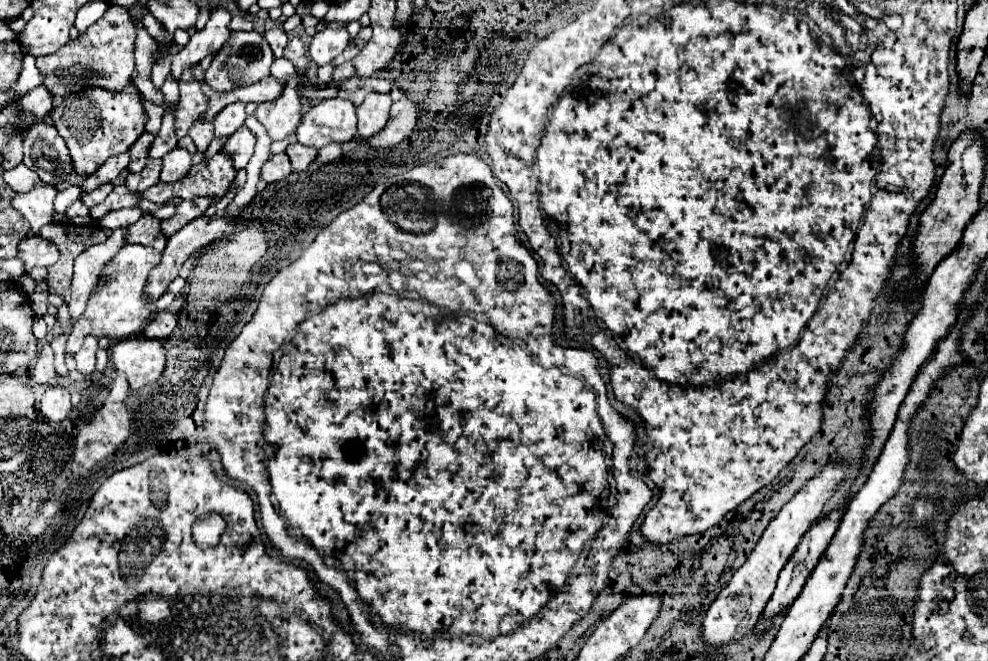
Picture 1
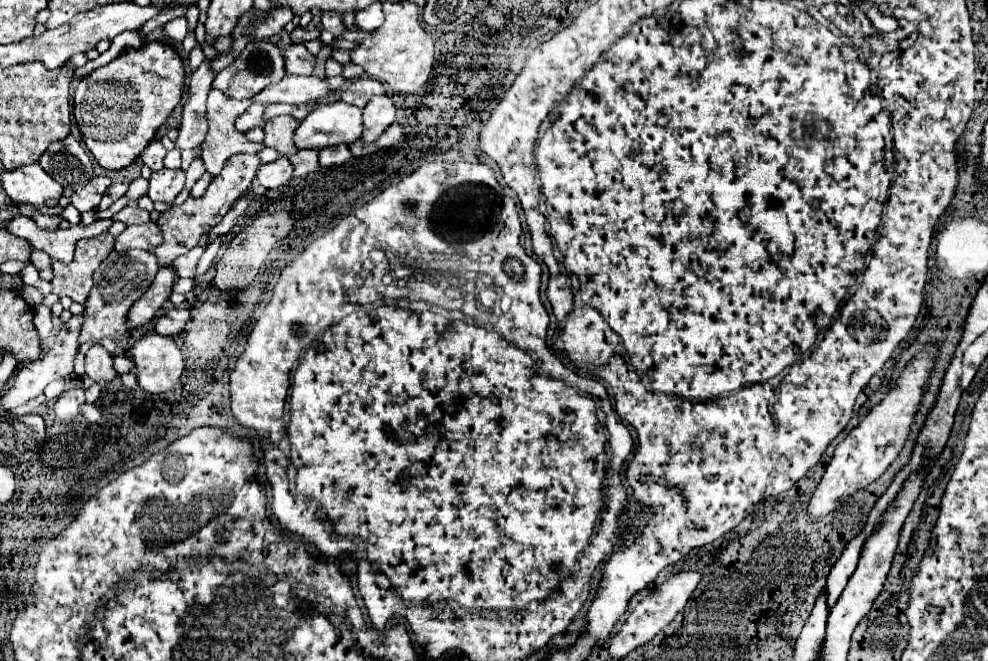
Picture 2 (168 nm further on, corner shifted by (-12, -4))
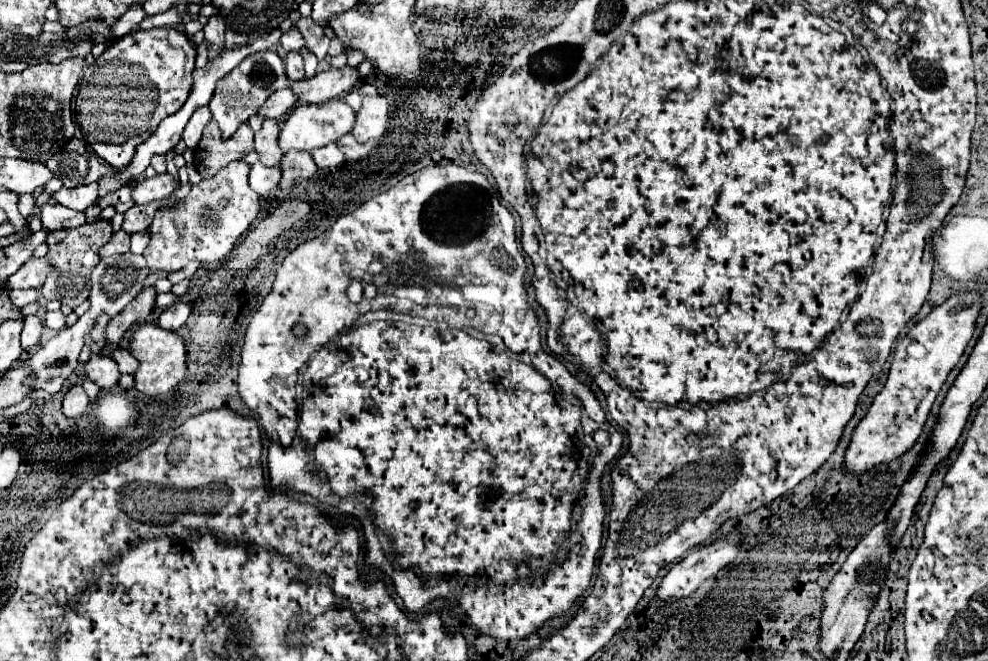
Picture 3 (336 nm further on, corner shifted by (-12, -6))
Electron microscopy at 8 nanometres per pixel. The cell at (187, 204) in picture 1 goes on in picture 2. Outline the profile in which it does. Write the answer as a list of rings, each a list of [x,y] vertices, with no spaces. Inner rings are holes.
[[[233,155],[231,159],[227,159],[223,171],[211,179],[211,185],[207,187],[207,191],[201,197],[189,195],[185,203],[171,207],[167,213],[161,213],[157,219],[157,225],[163,233],[163,243],[159,247],[149,249],[157,257],[157,263],[161,267],[165,267],[175,257],[197,247],[201,241],[201,235],[207,233],[209,229],[213,229],[217,223],[221,223],[221,219],[235,205],[235,201],[239,201],[241,197],[245,197],[249,193],[251,181],[257,175],[257,169],[259,169],[259,157],[257,155]]]

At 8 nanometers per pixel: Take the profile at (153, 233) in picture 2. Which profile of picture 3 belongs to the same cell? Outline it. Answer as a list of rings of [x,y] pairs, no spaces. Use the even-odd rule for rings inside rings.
[[[125,231],[113,233],[111,241],[105,243],[103,249],[99,249],[99,255],[101,255],[101,257],[111,257],[111,255],[115,255],[115,253],[127,253],[127,251],[129,251],[129,239],[131,239],[131,235],[125,233]]]

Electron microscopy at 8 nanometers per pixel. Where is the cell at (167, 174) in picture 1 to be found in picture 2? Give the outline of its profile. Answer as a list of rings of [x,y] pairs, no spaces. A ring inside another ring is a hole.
[[[159,169],[149,179],[149,197],[151,201],[165,201],[171,203],[181,189],[185,187],[185,173],[181,169]]]

